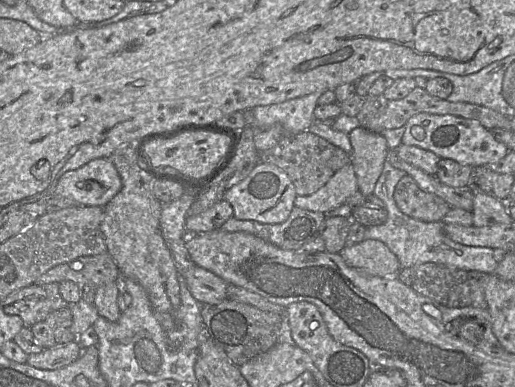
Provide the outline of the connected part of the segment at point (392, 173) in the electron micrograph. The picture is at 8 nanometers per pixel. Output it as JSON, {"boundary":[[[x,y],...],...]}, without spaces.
{"boundary":[[[388,160],[384,162],[382,173],[373,193],[384,202],[387,220],[381,225],[366,227],[365,239],[382,241],[396,255],[401,269],[432,262],[439,265],[453,266],[467,272],[479,271],[486,274],[495,274],[499,263],[494,259],[494,249],[454,242],[446,235],[444,231],[445,223],[442,220],[425,222],[412,218],[400,211],[394,200],[394,190],[397,183],[406,174],[405,171],[392,166]]]}

